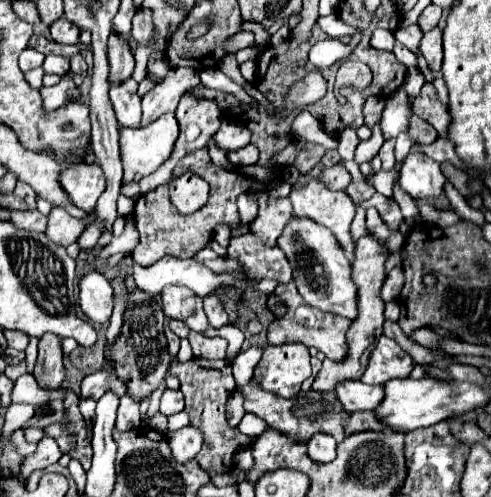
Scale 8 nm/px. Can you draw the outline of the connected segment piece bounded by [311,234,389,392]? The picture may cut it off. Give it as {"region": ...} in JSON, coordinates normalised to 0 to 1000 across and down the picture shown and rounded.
{"region":[[[760,471],[735,475],[727,483],[727,499],[723,499],[723,527],[719,527],[719,563],[731,579],[731,636],[727,644],[715,652],[711,668],[707,668],[707,692],[711,692],[711,712],[699,728],[678,728],[670,720],[658,724],[658,740],[646,753],[633,785],[642,789],[682,789],[682,777],[699,765],[731,765],[747,740],[747,724],[764,700],[764,684],[772,684],[772,676],[780,672],[780,624],[784,624],[784,608],[776,600],[776,575],[788,559],[784,547],[784,523],[792,515],[788,495],[764,479]]]}

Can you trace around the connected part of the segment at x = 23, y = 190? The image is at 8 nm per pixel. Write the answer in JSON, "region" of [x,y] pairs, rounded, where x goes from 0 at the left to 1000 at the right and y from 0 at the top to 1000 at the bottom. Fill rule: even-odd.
{"region":[[[39,366],[26,390],[31,390],[35,398],[51,402],[51,406],[55,406],[63,419],[71,419],[71,386],[67,386],[67,378],[63,378],[59,370],[47,370],[47,366]]]}

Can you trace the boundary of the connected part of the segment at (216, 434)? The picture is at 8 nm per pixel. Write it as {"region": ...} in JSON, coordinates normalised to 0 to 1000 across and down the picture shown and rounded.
{"region":[[[393,720],[385,728],[360,728],[352,724],[348,732],[348,753],[356,753],[369,765],[369,789],[377,793],[377,829],[389,837],[389,857],[405,861],[418,877],[413,901],[409,909],[397,918],[397,926],[405,930],[405,938],[413,946],[438,946],[438,950],[466,950],[475,942],[475,913],[491,901],[491,897],[507,897],[511,881],[495,877],[483,861],[470,861],[462,841],[458,841],[458,809],[470,797],[470,789],[479,789],[479,765],[475,765],[475,748],[470,736],[458,732],[450,740],[430,740],[422,724],[413,720]]]}

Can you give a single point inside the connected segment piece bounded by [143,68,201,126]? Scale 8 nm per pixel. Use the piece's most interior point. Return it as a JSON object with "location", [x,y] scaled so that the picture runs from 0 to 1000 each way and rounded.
{"location":[330,197]}

